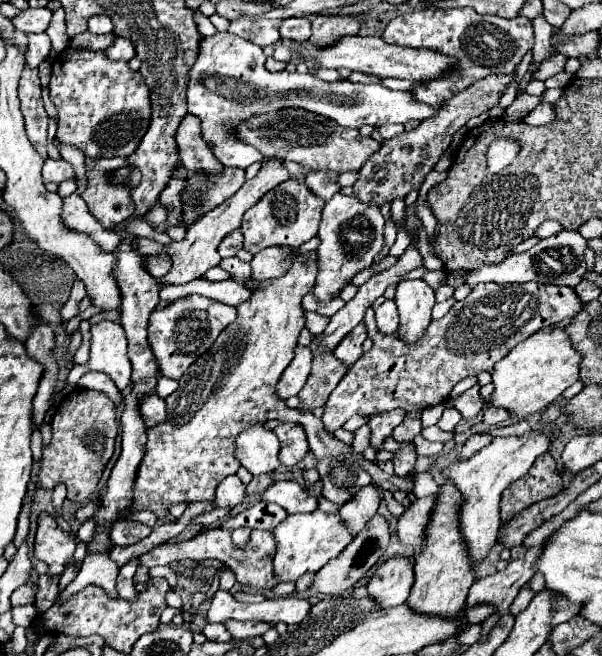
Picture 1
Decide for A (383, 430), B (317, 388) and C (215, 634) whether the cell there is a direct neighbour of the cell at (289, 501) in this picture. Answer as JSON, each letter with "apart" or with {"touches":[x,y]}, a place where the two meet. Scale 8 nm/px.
{"A":"apart","B":"apart","C":"apart"}

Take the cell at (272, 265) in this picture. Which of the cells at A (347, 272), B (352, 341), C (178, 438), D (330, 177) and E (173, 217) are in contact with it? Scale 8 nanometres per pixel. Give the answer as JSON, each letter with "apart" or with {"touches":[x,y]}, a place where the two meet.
{"A":"apart","B":"apart","C":{"touches":[282,274]},"D":"apart","E":"apart"}

